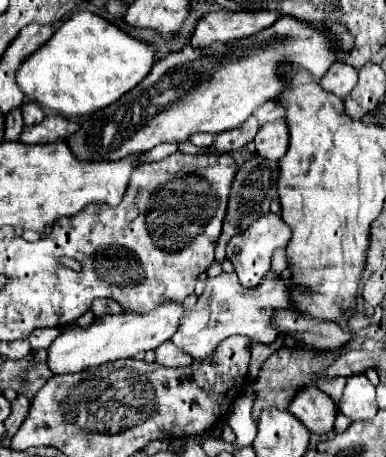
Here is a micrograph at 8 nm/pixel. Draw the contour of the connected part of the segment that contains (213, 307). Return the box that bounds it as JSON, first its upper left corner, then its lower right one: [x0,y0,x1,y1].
[176,271,292,359]

